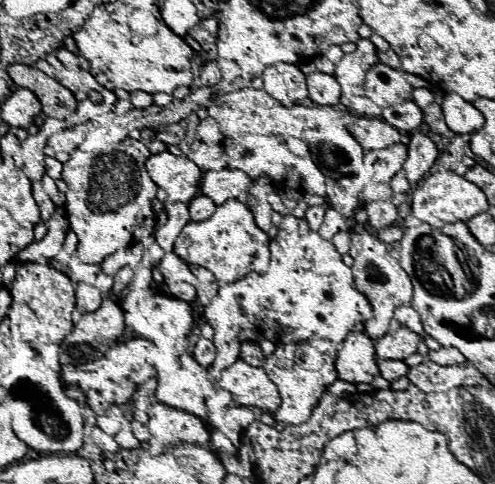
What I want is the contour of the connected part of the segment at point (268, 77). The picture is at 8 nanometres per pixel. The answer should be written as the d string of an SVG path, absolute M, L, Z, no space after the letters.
M275 63L267 67L261 75L263 89L273 91L275 99L283 105L297 105L309 97L305 75L297 65L291 63Z

